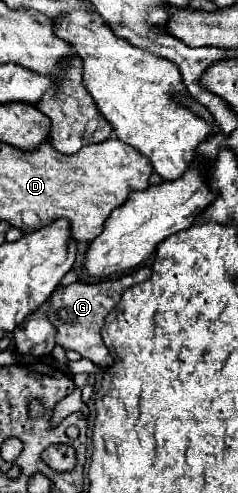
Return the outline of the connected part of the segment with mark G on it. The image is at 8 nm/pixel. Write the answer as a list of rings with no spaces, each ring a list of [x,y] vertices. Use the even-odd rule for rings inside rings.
[[[141,266],[137,270],[133,270],[131,274],[125,274],[121,278],[111,278],[111,280],[103,280],[103,282],[73,282],[69,286],[59,286],[51,298],[49,298],[49,320],[53,322],[53,326],[57,328],[57,344],[65,350],[75,350],[79,352],[83,358],[89,358],[93,364],[105,368],[111,366],[113,358],[107,350],[107,346],[103,344],[101,338],[101,326],[105,322],[105,316],[117,306],[123,290],[127,290],[133,284],[141,284],[145,280],[149,280],[151,276],[151,268],[149,266]]]

